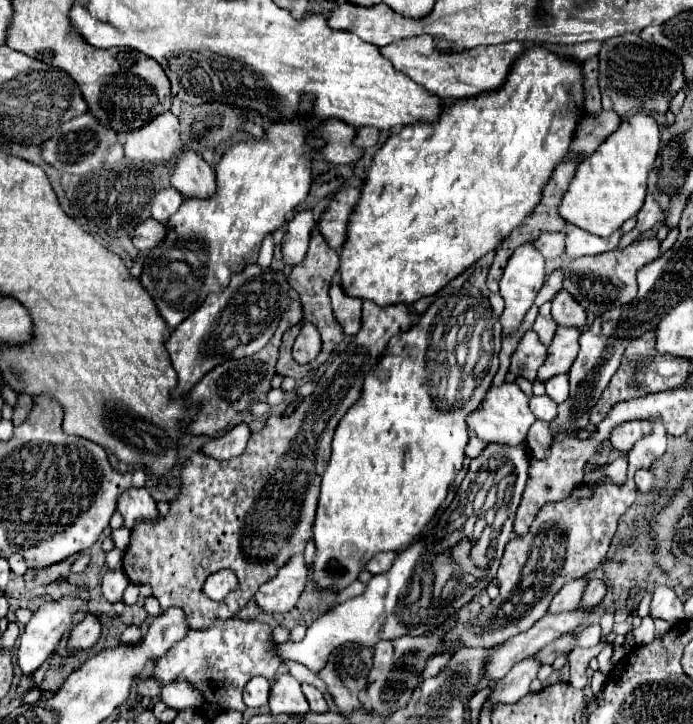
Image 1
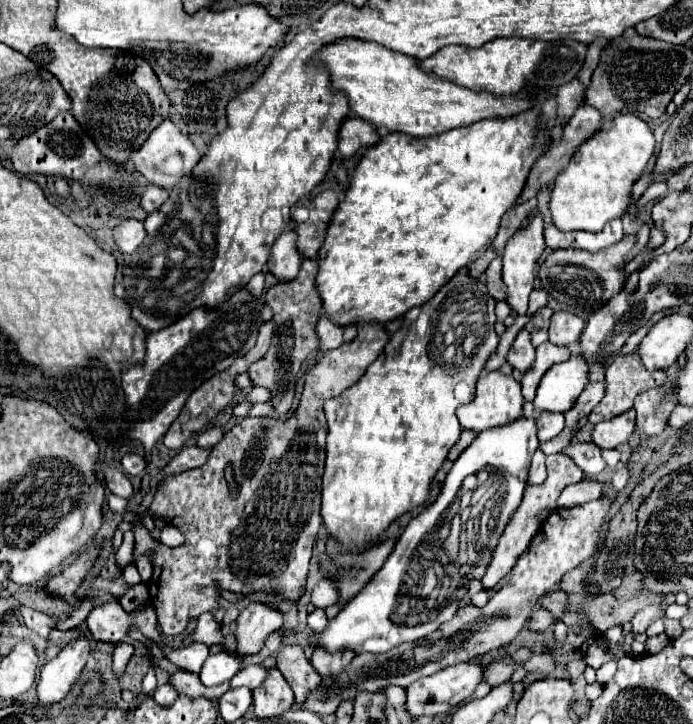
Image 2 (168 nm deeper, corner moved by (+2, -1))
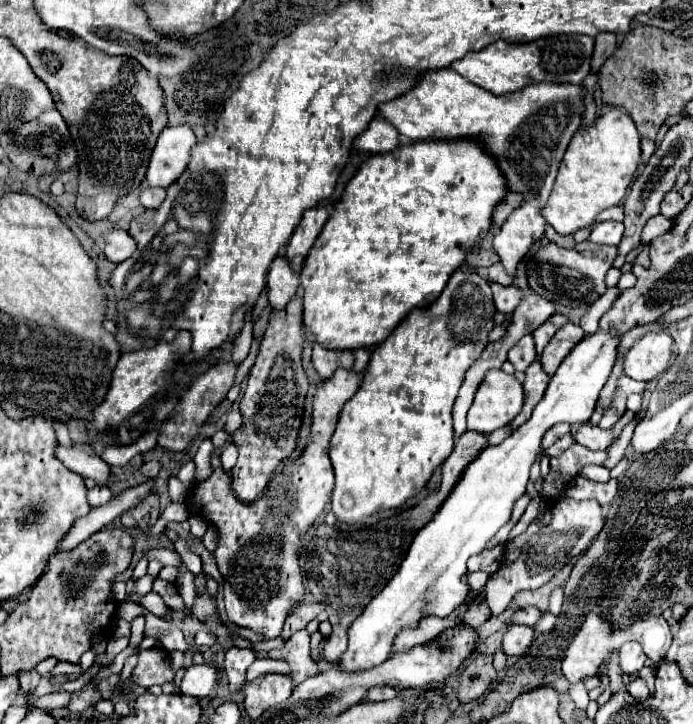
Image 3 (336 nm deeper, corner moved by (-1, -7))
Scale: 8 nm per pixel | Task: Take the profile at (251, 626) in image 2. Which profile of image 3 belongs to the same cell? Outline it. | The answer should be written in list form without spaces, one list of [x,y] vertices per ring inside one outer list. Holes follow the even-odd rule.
[[[231,647],[225,653],[225,661],[223,661],[223,671],[225,677],[229,681],[229,689],[237,691],[241,689],[241,685],[245,683],[245,671],[247,667],[257,659],[253,649],[243,649],[243,647]]]

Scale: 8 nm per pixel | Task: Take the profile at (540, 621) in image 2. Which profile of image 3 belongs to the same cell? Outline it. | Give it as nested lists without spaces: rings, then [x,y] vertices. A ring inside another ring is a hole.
[[[511,625],[503,637],[505,655],[523,655],[535,639],[535,629],[529,625]]]

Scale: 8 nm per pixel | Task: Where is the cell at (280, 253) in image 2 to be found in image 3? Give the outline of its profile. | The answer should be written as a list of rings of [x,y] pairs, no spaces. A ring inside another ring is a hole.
[[[283,255],[275,257],[267,273],[267,297],[273,309],[283,309],[295,295],[299,287],[299,275],[291,269]]]

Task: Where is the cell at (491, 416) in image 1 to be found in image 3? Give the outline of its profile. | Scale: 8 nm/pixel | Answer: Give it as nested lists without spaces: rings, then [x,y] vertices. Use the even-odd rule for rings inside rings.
[[[501,369],[487,371],[475,393],[475,401],[467,413],[467,429],[483,435],[511,423],[525,403],[523,385]]]

